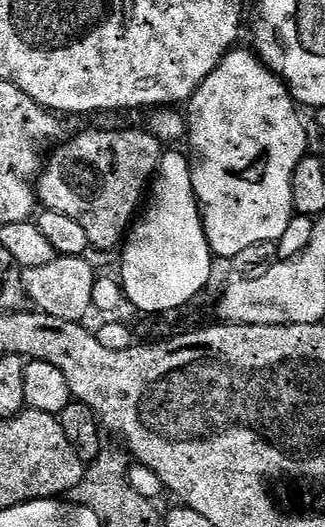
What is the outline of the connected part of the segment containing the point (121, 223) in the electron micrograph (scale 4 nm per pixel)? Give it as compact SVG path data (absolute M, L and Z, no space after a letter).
M99 127L96 131L83 131L75 144L60 142L51 160L46 160L37 179L37 199L44 208L57 213L69 213L85 229L91 247L99 251L111 251L124 242L125 236L140 210L139 198L145 195L149 180L155 174L161 154L160 140L150 130L138 131L135 127Z

